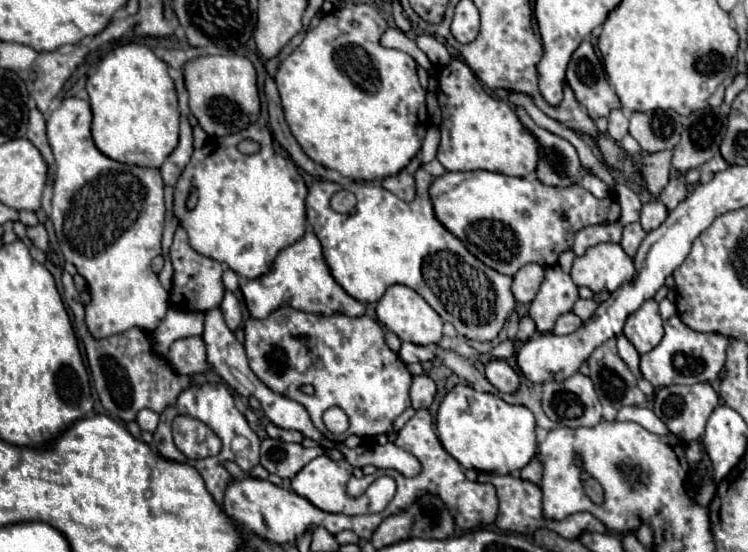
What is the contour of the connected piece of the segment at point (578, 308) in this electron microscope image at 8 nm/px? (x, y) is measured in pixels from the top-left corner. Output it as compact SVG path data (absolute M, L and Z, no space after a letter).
M579 298L579 300L573 304L573 312L575 312L583 322L591 318L591 314L595 312L595 308L597 308L597 302L595 302L595 300L583 300L583 298Z

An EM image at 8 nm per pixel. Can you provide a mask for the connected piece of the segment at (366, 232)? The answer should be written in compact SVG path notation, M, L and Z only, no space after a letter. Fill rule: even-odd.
M419 168L415 172L417 196L409 204L381 184L355 184L357 206L351 214L333 212L329 206L331 196L341 186L337 182L317 180L309 186L305 200L307 220L315 226L333 278L355 300L377 302L389 286L403 284L423 296L425 302L465 338L479 342L493 340L515 308L511 278L479 262L437 222L427 194L433 180L431 174Z

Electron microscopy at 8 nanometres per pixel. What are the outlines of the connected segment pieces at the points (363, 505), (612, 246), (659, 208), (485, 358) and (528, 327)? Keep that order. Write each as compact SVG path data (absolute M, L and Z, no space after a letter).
M317 456L315 460L311 460L307 466L303 466L297 472L297 476L291 480L291 488L299 496L307 498L313 506L317 506L319 510L329 512L329 514L369 514L369 512L383 512L383 508L391 502L391 496L395 496L395 480L389 478L389 476L383 476L383 490L381 492L375 488L373 494L365 492L359 498L349 498L347 492L345 492L345 484L351 478L351 474L353 474L353 466L349 462L345 462L345 460L333 462L327 456Z
M601 242L587 248L583 256L575 258L571 268L573 282L593 292L613 292L633 276L633 260L623 252L621 244L615 242Z
M659 200L643 204L643 210L641 210L641 226L643 226L645 232L651 232L651 230L659 228L665 218L667 218L667 208Z
M505 340L505 342L497 344L489 354L482 355L480 361L486 364L493 358L507 360L507 358L511 358L511 356L515 356L515 342L513 342L513 340Z
M525 314L525 316L521 316L521 320L519 320L519 330L517 330L517 340L529 340L533 334L537 332L537 328L535 328L535 322L531 320L531 316L529 314Z

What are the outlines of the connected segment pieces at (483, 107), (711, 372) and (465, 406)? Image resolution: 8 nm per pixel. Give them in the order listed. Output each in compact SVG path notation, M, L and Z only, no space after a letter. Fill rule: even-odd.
M457 56L447 66L437 68L437 78L437 100L443 118L437 160L451 172L489 170L517 178L531 176L537 166L537 142L511 106L489 96L471 68Z
M671 316L665 320L665 336L663 340L647 354L641 356L641 374L655 388L671 386L671 384L697 384L711 382L719 376L725 364L725 348L731 338L721 334L701 334L687 328L679 316Z
M457 384L447 392L437 410L437 434L447 454L463 468L493 474L517 474L535 456L535 418L525 406L507 404L501 398L475 392L471 386Z

